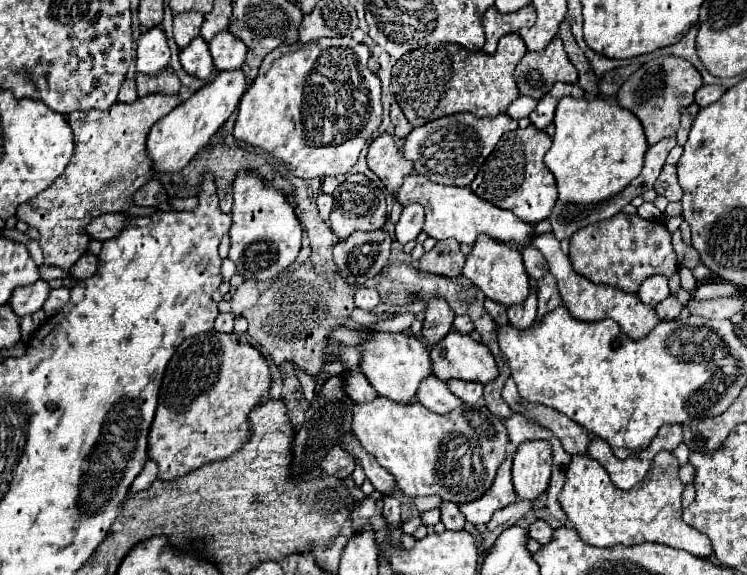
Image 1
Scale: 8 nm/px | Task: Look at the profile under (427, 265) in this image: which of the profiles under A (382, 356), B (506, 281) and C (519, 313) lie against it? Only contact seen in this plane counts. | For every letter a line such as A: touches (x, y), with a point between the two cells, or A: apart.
A: apart
B: touches (463, 265)
C: apart

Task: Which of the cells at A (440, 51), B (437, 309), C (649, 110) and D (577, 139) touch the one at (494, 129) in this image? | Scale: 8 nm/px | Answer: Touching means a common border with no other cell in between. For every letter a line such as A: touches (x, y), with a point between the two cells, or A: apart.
A: touches (460, 112)
B: apart
C: apart
D: apart

